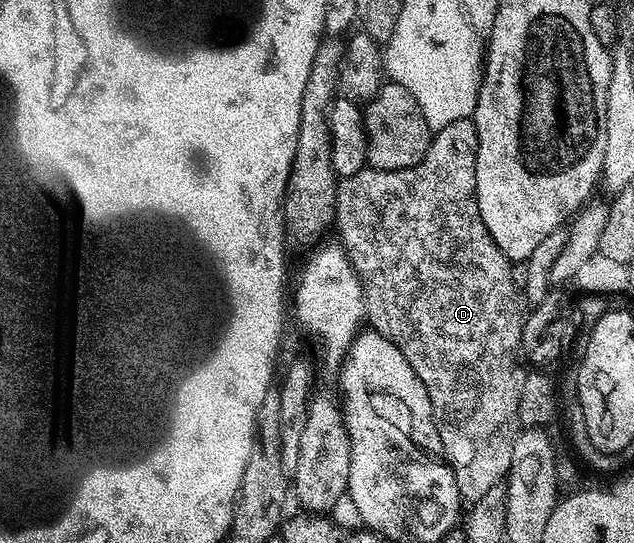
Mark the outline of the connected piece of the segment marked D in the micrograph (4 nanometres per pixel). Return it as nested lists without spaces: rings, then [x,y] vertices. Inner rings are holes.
[[[467,117],[467,118],[466,118],[466,119],[458,119],[458,120],[457,120],[457,121],[455,121],[455,122],[454,122],[454,123],[450,123],[450,124],[449,124],[449,125],[448,125],[448,126],[446,126],[446,127],[442,127],[442,128],[441,128],[441,129],[437,129],[437,130],[435,130],[435,133],[434,133],[434,136],[433,136],[433,138],[432,138],[432,142],[431,142],[431,143],[430,143],[430,147],[429,147],[429,148],[428,148],[428,150],[427,150],[427,151],[426,151],[426,155],[425,155],[425,156],[424,156],[424,158],[422,158],[422,160],[420,160],[420,162],[419,162],[419,163],[418,163],[418,164],[417,164],[417,165],[415,165],[415,167],[406,167],[406,168],[405,168],[405,169],[395,169],[395,170],[394,170],[394,171],[386,171],[386,170],[385,170],[385,169],[374,169],[374,168],[371,168],[371,167],[365,167],[365,168],[364,168],[364,169],[363,169],[363,170],[362,170],[362,171],[358,171],[358,172],[357,172],[357,173],[355,173],[355,174],[354,174],[354,175],[350,175],[350,176],[349,176],[349,177],[341,177],[341,178],[339,178],[339,181],[338,181],[338,184],[337,184],[337,187],[336,187],[336,220],[335,220],[335,222],[334,222],[334,233],[337,233],[337,235],[338,235],[338,236],[340,236],[340,237],[337,237],[337,238],[338,238],[338,243],[339,243],[339,244],[340,244],[340,245],[341,245],[341,246],[343,246],[343,248],[344,248],[344,250],[345,250],[345,251],[346,251],[346,255],[347,255],[347,256],[348,256],[348,258],[349,258],[349,259],[350,259],[350,263],[351,263],[351,264],[352,264],[352,266],[353,266],[353,267],[354,267],[354,271],[355,271],[355,272],[356,272],[356,274],[357,274],[357,275],[358,275],[358,279],[359,279],[359,280],[360,280],[360,286],[361,286],[361,287],[362,287],[362,291],[363,291],[363,292],[364,292],[364,311],[365,311],[365,314],[366,314],[366,321],[367,321],[367,324],[368,324],[368,325],[369,325],[369,326],[371,326],[371,328],[373,328],[373,329],[375,329],[375,330],[376,330],[376,332],[377,332],[377,333],[381,333],[381,335],[382,335],[382,336],[384,336],[384,337],[385,337],[385,338],[386,338],[386,339],[390,339],[390,343],[394,343],[394,347],[398,347],[398,351],[402,351],[402,355],[406,355],[406,363],[410,363],[410,367],[414,367],[414,375],[418,375],[418,379],[422,379],[422,387],[426,387],[426,395],[430,395],[430,407],[431,407],[431,408],[432,408],[432,418],[434,418],[434,419],[435,419],[435,420],[436,420],[436,426],[437,426],[437,427],[438,427],[438,439],[442,439],[442,447],[443,447],[443,448],[444,448],[444,455],[443,455],[443,460],[445,460],[445,461],[447,461],[447,463],[448,463],[448,466],[449,466],[449,467],[450,467],[450,468],[451,468],[451,469],[452,469],[452,470],[453,470],[453,471],[454,471],[454,479],[455,479],[455,480],[456,480],[456,482],[457,482],[457,483],[458,483],[458,491],[459,491],[459,492],[460,492],[460,496],[461,496],[461,498],[463,498],[463,500],[464,500],[464,501],[465,501],[465,502],[468,502],[468,503],[471,503],[471,502],[473,502],[473,501],[477,501],[477,500],[478,500],[478,499],[482,499],[482,495],[486,495],[486,491],[490,491],[490,487],[494,487],[494,486],[495,486],[495,485],[499,485],[499,484],[501,484],[501,482],[503,482],[503,481],[504,481],[504,480],[505,480],[505,478],[506,478],[506,477],[507,477],[507,475],[508,475],[508,469],[509,469],[509,468],[510,468],[510,467],[511,467],[511,455],[512,455],[512,454],[513,454],[513,452],[514,452],[514,441],[515,441],[515,437],[516,437],[516,435],[517,435],[517,433],[519,433],[519,431],[521,431],[521,429],[522,429],[522,426],[521,426],[521,423],[520,423],[520,416],[519,416],[519,415],[518,415],[518,399],[519,399],[519,398],[520,398],[520,382],[521,382],[521,380],[522,380],[522,377],[521,377],[521,374],[519,374],[519,375],[518,375],[518,374],[516,374],[516,357],[517,357],[517,361],[518,361],[518,354],[519,354],[519,353],[520,353],[520,352],[521,352],[521,348],[520,348],[520,340],[521,340],[521,339],[522,339],[522,331],[523,331],[523,330],[524,330],[524,318],[525,318],[525,316],[526,316],[526,313],[525,313],[525,310],[523,310],[523,311],[522,311],[522,310],[520,310],[520,305],[521,305],[521,306],[522,306],[522,293],[521,293],[521,290],[520,290],[520,289],[519,289],[519,288],[516,288],[516,286],[515,286],[515,285],[514,285],[514,282],[513,282],[513,280],[512,280],[512,278],[511,278],[511,277],[510,277],[510,269],[511,269],[511,267],[512,267],[512,264],[513,264],[513,262],[511,262],[511,261],[509,261],[509,259],[508,259],[508,257],[507,257],[507,256],[506,256],[506,255],[504,255],[504,254],[503,254],[503,253],[502,253],[502,251],[501,251],[501,250],[500,250],[500,248],[499,248],[499,247],[498,247],[498,243],[494,243],[494,239],[493,239],[493,238],[492,238],[492,236],[491,236],[491,235],[490,235],[490,231],[486,231],[486,223],[482,223],[482,215],[481,215],[481,214],[480,214],[480,212],[479,212],[479,211],[478,211],[478,199],[477,199],[477,198],[476,198],[476,160],[477,160],[477,159],[478,159],[478,131],[477,131],[477,130],[476,130],[476,124],[475,124],[475,123],[474,123],[474,122],[472,122],[472,118],[471,118],[471,117]]]

